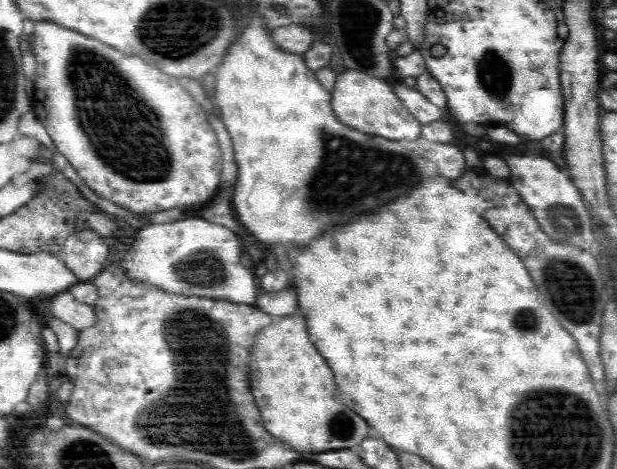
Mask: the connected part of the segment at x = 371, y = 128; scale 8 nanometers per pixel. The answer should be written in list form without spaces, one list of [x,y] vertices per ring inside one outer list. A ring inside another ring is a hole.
[[[347,69],[336,74],[336,80],[331,95],[331,110],[337,120],[353,131],[359,131],[364,135],[371,135],[387,140],[400,141],[403,139],[415,140],[421,136],[421,125],[413,118],[401,99],[395,94],[394,87],[382,78],[369,76],[366,72]]]

